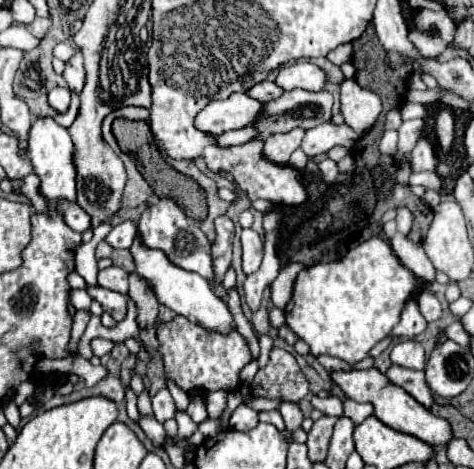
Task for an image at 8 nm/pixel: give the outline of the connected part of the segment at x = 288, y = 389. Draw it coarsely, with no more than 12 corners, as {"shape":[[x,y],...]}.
{"shape":[[272,347],[256,397],[300,401],[308,381],[292,353]]}

